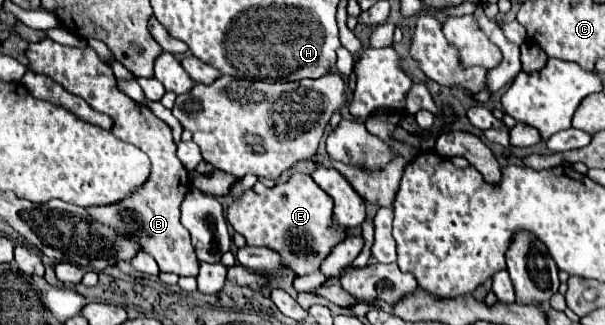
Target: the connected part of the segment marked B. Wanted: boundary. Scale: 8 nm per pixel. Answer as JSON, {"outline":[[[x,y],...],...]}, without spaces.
{"outline":[[[47,37],[39,43],[29,45],[27,59],[33,71],[49,75],[69,93],[83,97],[95,111],[111,115],[115,121],[111,133],[121,141],[137,145],[151,159],[149,181],[143,185],[143,189],[139,189],[137,195],[115,205],[89,207],[87,209],[89,215],[93,215],[97,221],[105,225],[111,225],[121,233],[135,237],[143,245],[143,251],[153,255],[161,271],[169,271],[179,277],[197,277],[199,263],[197,263],[197,257],[193,255],[191,237],[189,237],[189,231],[185,231],[185,227],[179,221],[179,207],[189,187],[189,173],[175,155],[171,129],[161,119],[157,119],[149,111],[149,107],[135,103],[133,99],[129,99],[125,93],[117,89],[111,67],[105,65],[91,47],[87,47],[85,51],[75,47],[65,47]]]}

